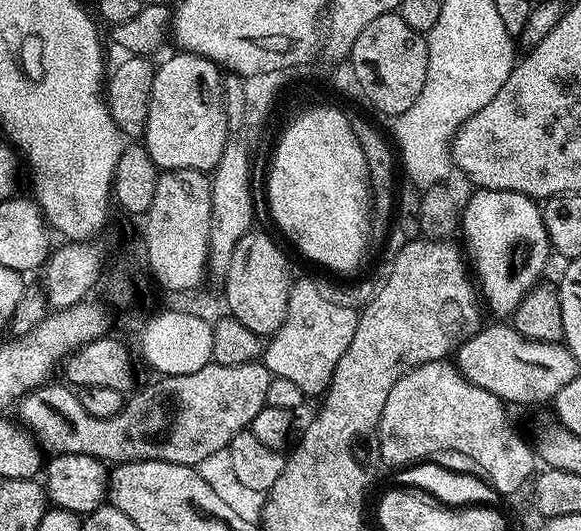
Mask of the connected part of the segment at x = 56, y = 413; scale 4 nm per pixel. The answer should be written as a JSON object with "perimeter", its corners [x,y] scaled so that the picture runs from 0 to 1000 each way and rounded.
{"perimeter":[[[363,682],[344,697],[286,704],[253,731],[239,729],[193,787],[158,787],[134,753],[133,736],[122,734],[112,721],[81,719],[71,731],[46,738],[29,755],[28,770],[38,782],[36,793],[59,815],[67,838],[86,855],[151,855],[189,878],[219,874],[229,866],[281,866],[298,874],[348,878],[360,859],[368,859],[373,851],[375,857],[387,853],[404,817],[429,808],[441,780],[448,780],[448,772],[458,766],[465,712],[465,701],[449,682],[420,689],[379,689]]]}

